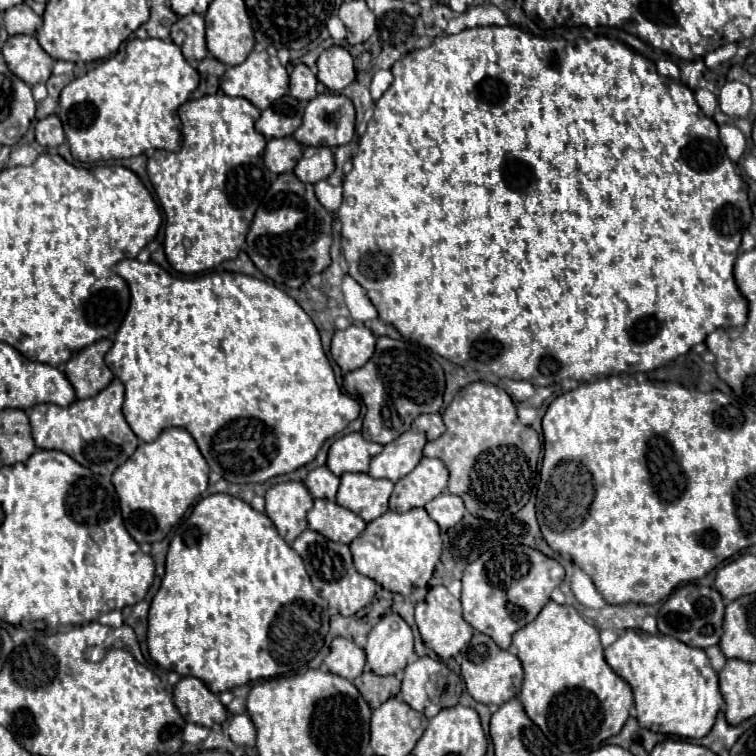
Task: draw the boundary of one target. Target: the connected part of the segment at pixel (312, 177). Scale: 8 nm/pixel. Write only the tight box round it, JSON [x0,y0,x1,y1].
[295,146,335,182]

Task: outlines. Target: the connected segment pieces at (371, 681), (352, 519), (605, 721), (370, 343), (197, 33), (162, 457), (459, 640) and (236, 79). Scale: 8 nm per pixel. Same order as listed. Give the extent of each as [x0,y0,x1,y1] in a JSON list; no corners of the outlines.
[[353,670,401,708],[307,500,365,544],[515,602,633,752],[331,324,377,372],[171,14,207,64],[113,428,209,542],[415,586,473,658],[221,52,289,110]]

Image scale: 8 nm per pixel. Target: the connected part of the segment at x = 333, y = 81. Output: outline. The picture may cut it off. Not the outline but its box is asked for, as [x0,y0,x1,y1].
[317,46,355,92]

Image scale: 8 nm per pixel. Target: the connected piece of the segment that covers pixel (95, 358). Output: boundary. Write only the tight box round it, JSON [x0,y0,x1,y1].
[65,340,113,398]

